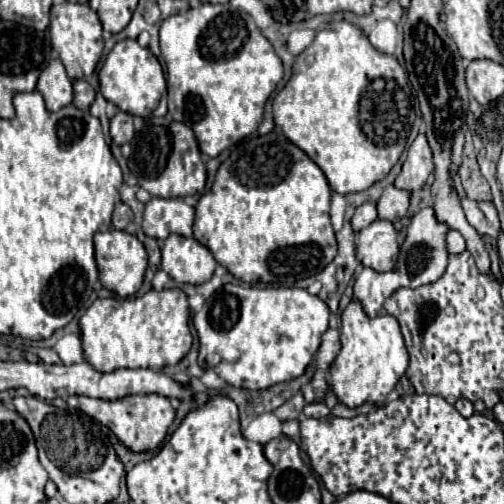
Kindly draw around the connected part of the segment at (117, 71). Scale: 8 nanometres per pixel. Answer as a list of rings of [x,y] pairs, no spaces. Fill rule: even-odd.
[[[125,38],[117,42],[107,54],[99,70],[99,90],[109,102],[117,104],[119,110],[129,112],[133,116],[149,118],[155,106],[159,104],[161,94],[165,92],[165,74],[159,60],[149,48],[139,46],[139,42],[133,38]]]

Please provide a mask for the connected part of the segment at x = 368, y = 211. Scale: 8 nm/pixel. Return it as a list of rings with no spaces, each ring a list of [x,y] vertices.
[[[365,202],[355,210],[355,214],[351,218],[351,226],[353,226],[355,232],[359,232],[361,228],[369,226],[375,218],[377,218],[377,204],[375,202]]]

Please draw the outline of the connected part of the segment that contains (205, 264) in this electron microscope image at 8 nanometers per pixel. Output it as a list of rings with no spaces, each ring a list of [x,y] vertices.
[[[171,234],[163,244],[161,268],[179,284],[203,284],[213,276],[217,260],[195,238]]]

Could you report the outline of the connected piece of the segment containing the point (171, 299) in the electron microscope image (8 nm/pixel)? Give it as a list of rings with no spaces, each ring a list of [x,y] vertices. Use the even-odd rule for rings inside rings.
[[[167,288],[167,290],[149,290],[147,294],[143,296],[133,296],[133,298],[97,298],[89,308],[87,312],[81,316],[79,320],[79,326],[81,326],[81,336],[83,336],[83,354],[87,358],[87,362],[95,368],[95,370],[101,370],[101,372],[113,372],[117,368],[153,368],[153,370],[161,370],[165,366],[175,366],[179,364],[179,360],[191,350],[191,332],[189,332],[189,302],[187,302],[187,294],[181,290],[181,288]]]

